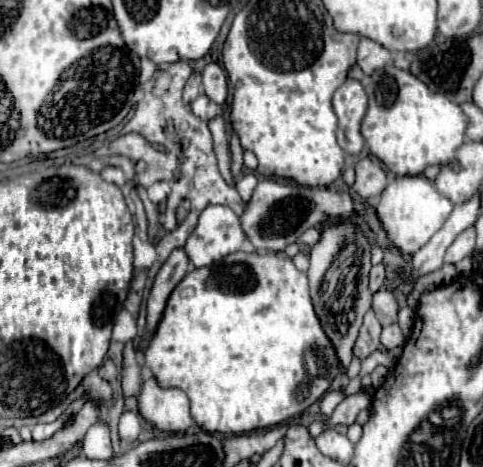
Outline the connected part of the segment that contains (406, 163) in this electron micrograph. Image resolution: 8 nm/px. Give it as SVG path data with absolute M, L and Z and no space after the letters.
M386 65L370 75L370 83L364 87L368 95L368 111L362 119L362 137L374 157L378 157L396 175L420 175L426 165L452 165L456 149L464 143L464 113L460 105L452 103L446 95L434 93L408 69Z

